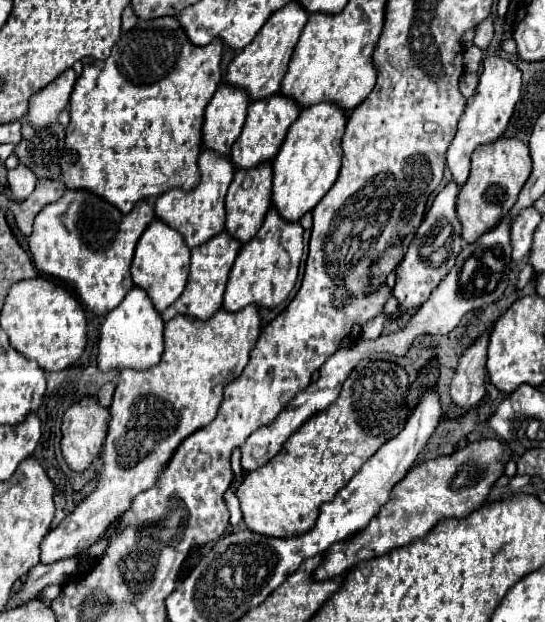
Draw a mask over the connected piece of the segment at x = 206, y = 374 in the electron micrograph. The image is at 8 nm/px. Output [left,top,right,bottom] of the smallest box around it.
[43,304,261,564]

